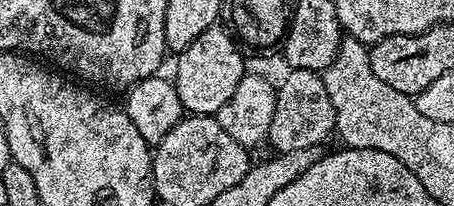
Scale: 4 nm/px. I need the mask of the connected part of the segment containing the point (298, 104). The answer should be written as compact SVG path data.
M288 69L283 83L278 83L275 91L273 120L269 123L267 142L272 151L284 154L297 152L297 148L309 148L326 143L327 137L335 134L335 113L333 100L325 92L322 73L313 70Z

